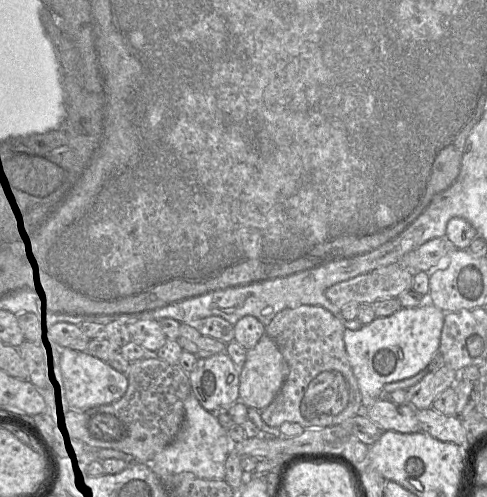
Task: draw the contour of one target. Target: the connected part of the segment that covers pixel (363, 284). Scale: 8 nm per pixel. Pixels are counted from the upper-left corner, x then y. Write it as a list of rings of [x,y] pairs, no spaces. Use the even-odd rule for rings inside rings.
[[[399,265],[379,267],[331,286],[326,290],[326,297],[339,310],[348,303],[372,304],[397,298],[402,292],[412,290],[413,274]]]

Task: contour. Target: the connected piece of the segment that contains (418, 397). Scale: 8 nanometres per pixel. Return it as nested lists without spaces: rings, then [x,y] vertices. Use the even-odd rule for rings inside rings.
[[[444,365],[408,388],[406,390],[407,403],[405,404],[410,404],[415,410],[429,409],[437,396],[452,387],[457,380],[458,372]]]

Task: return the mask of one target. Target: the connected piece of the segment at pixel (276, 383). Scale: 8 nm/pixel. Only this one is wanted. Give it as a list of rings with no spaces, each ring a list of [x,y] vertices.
[[[266,333],[258,343],[247,350],[246,361],[239,378],[239,401],[246,407],[262,411],[276,397],[285,382],[289,366],[276,343]]]

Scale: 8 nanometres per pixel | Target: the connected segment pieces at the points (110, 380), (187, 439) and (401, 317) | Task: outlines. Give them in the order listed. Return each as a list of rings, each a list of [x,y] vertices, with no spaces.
[[[80,351],[74,361],[74,372],[71,378],[71,404],[75,405],[77,415],[81,418],[80,409],[112,403],[126,393],[128,378],[125,373],[114,369],[109,363]]]
[[[191,390],[185,400],[185,420],[176,438],[149,462],[141,463],[146,463],[159,478],[171,474],[191,472],[199,478],[222,480],[225,479],[225,462],[231,451],[231,445],[227,429],[220,425],[213,411],[206,409]]]
[[[434,305],[401,308],[388,317],[376,317],[359,330],[345,329],[343,339],[362,394],[363,407],[382,398],[384,385],[417,375],[439,350],[445,312]]]

